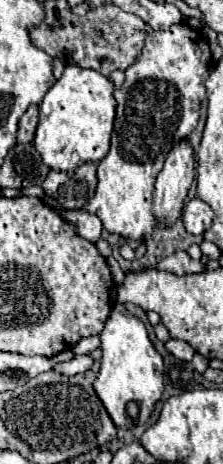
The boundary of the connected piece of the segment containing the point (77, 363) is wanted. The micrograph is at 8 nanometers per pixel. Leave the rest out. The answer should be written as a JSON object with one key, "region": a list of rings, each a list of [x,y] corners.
{"region":[[[74,356],[74,358],[72,358],[72,360],[68,360],[68,362],[56,364],[56,366],[54,366],[54,370],[56,370],[56,372],[60,372],[60,374],[68,374],[68,376],[72,376],[72,374],[80,374],[80,372],[90,370],[90,368],[92,368],[92,364],[94,364],[92,356]]]}

